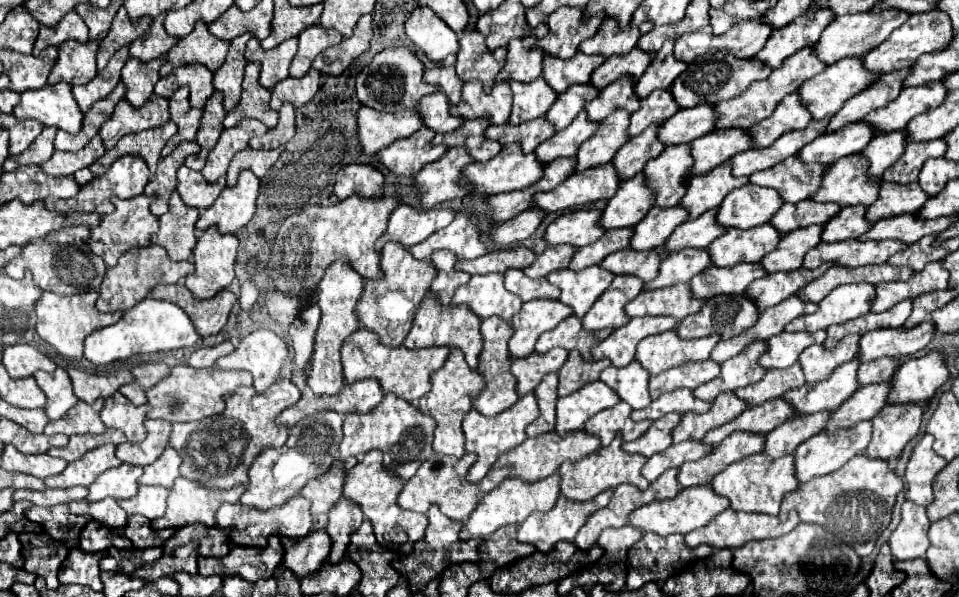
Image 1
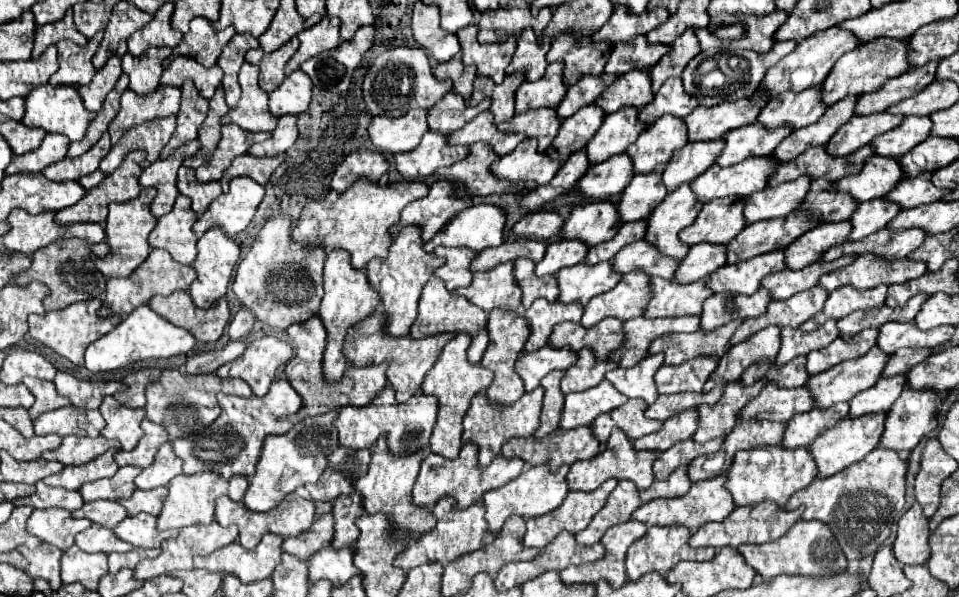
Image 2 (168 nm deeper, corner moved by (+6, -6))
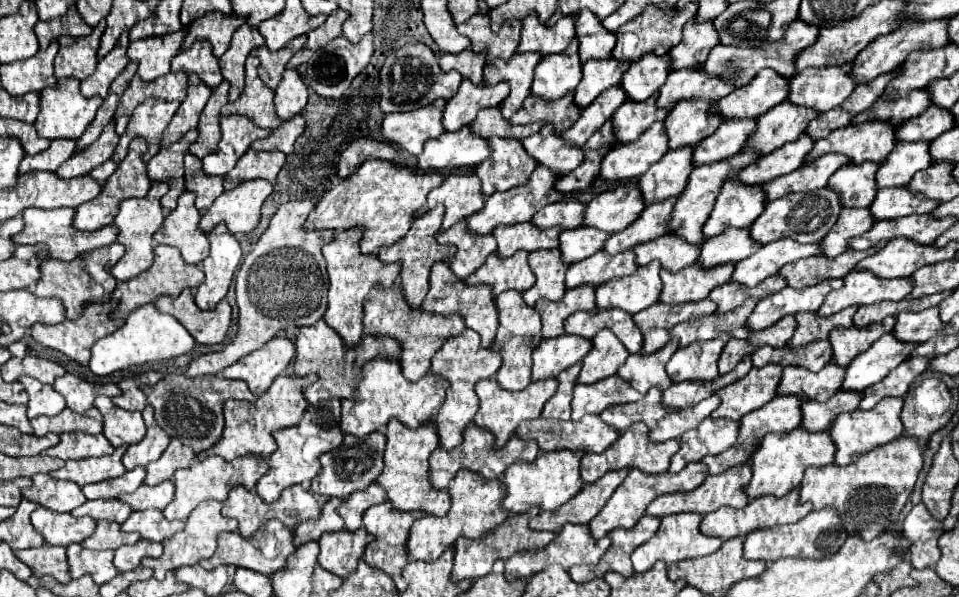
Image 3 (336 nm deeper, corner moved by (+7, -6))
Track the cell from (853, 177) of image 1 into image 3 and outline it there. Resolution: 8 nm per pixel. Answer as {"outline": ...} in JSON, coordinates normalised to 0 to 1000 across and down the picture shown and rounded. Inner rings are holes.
{"outline":[[[935,240],[929,260],[919,273],[914,286],[914,310],[921,313],[942,313],[952,300],[952,293],[965,280],[971,280],[969,240]]]}

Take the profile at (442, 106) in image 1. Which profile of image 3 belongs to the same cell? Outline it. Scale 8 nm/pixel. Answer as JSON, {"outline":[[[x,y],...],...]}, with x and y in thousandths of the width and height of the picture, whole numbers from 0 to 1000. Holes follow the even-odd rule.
{"outline":[[[483,132],[477,159],[468,166],[462,186],[462,209],[466,219],[477,219],[483,209],[493,206],[499,183],[514,179],[522,166],[531,162],[531,139],[520,136],[518,142],[493,142],[489,132]]]}

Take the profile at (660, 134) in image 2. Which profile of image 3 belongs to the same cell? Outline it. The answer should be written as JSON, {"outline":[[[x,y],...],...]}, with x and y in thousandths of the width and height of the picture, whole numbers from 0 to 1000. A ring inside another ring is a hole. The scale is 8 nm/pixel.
{"outline":[[[714,166],[714,173],[706,173],[702,179],[693,199],[693,219],[700,250],[727,243],[750,213],[754,199],[752,193],[739,193],[741,176],[743,173],[735,173],[733,166]]]}

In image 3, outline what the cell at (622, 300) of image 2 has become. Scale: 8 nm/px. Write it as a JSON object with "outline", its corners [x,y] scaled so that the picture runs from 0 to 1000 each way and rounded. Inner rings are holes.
{"outline":[[[679,437],[652,467],[637,467],[635,474],[629,474],[623,481],[623,518],[645,514],[660,528],[683,511],[689,494],[687,454],[689,441]]]}

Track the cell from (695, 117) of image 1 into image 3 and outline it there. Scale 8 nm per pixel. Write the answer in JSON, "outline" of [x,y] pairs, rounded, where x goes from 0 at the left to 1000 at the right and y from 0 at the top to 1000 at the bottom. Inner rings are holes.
{"outline":[[[791,119],[785,139],[766,149],[756,166],[743,173],[743,186],[756,199],[787,199],[823,159],[823,132],[814,132],[808,119]]]}

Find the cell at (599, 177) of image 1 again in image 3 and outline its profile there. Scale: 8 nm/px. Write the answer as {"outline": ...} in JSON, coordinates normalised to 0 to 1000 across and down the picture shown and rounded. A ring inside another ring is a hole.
{"outline":[[[691,203],[681,206],[668,233],[641,243],[627,273],[627,296],[633,303],[666,300],[677,276],[685,273],[698,253]]]}

